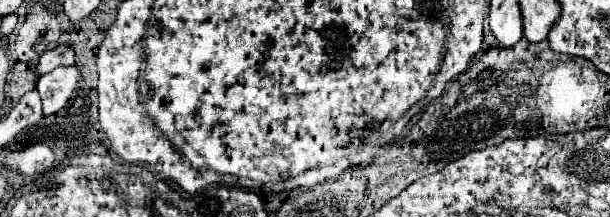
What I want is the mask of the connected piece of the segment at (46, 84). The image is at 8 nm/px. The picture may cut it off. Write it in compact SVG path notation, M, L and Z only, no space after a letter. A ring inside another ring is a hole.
M70 65L70 67L56 67L56 71L50 71L50 75L42 75L38 79L36 89L40 91L42 97L44 115L54 115L66 105L80 77L82 77L80 67Z

